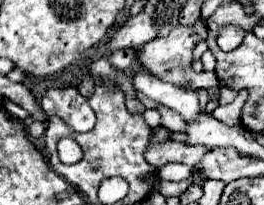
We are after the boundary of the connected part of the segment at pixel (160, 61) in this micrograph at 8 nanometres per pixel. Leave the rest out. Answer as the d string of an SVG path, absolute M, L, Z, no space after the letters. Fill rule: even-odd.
M198 19L196 23L192 25L178 25L174 27L174 31L170 31L170 35L162 37L162 39L154 39L142 47L138 47L140 55L138 55L138 61L142 63L142 67L146 71L150 71L152 75L160 77L162 81L168 81L168 83L174 83L174 85L184 85L184 87L192 87L192 89L200 89L200 87L218 87L218 77L212 73L212 75L198 75L194 71L188 71L190 69L190 61L192 61L192 49L200 43L208 39L208 19Z

